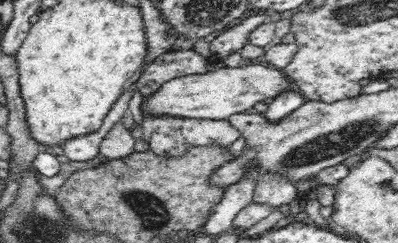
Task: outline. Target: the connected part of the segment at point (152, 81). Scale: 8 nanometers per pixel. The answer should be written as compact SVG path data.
M168 51L148 64L138 81L135 82L139 93L146 97L154 93L166 81L182 75L203 74L211 69L211 63L218 59L202 57L196 51Z

